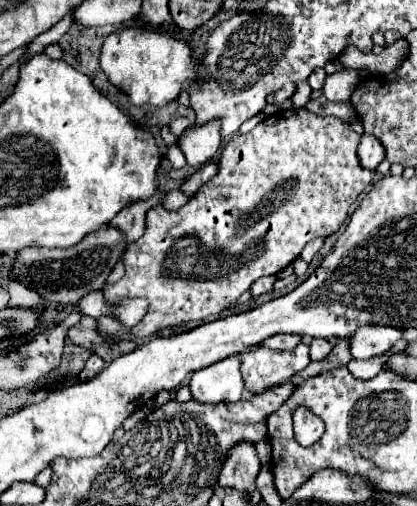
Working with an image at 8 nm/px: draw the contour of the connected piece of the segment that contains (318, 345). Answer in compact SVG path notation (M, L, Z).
M312 337L308 345L310 345L310 359L312 359L312 361L324 359L324 357L332 351L332 345L330 345L326 339L316 339L316 337Z

